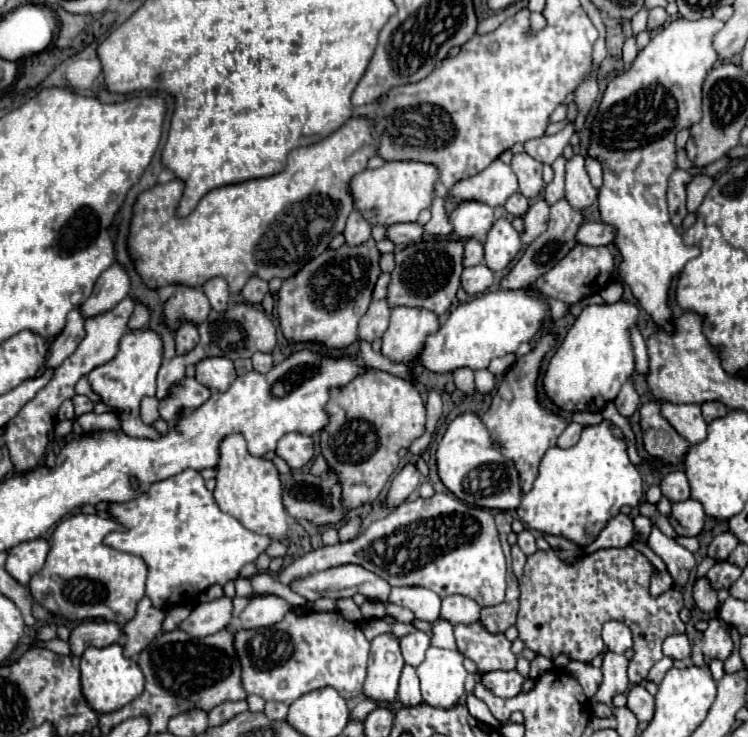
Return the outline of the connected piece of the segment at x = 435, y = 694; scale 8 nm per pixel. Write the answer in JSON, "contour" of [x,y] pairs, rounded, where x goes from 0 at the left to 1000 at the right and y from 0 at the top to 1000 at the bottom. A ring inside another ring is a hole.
{"contour":[[[575,877],[567,898],[556,906],[564,947],[580,961],[604,961],[620,944],[620,885]]]}

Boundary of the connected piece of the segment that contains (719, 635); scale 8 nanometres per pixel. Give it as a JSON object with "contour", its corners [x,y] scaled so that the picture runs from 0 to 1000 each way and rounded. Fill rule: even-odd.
{"contour":[[[957,836],[947,844],[947,852],[941,855],[939,885],[947,893],[963,893],[963,896],[971,896],[979,885],[979,868],[973,863],[973,855]]]}

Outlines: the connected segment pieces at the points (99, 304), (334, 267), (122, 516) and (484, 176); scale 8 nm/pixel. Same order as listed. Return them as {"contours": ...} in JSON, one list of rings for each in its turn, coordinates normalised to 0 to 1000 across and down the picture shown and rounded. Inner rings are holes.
{"contours":[[[[152,355],[134,372],[128,391],[123,393],[120,404],[107,415],[107,421],[112,431],[131,429],[152,418],[171,396],[174,396],[174,374],[160,355]]],[[[495,323],[479,334],[460,331],[452,339],[439,336],[390,377],[382,377],[369,410],[377,453],[393,464],[422,461],[444,472],[463,472],[476,464],[479,437],[489,426],[500,385],[511,372],[505,353],[503,326]]],[[[246,638],[235,646],[227,646],[217,654],[203,657],[203,662],[187,670],[182,678],[166,684],[147,684],[147,695],[155,708],[168,714],[168,722],[150,722],[139,730],[139,738],[187,754],[198,768],[198,787],[195,787],[195,809],[211,825],[227,825],[233,820],[246,820],[246,811],[262,811],[273,803],[281,792],[302,792],[321,782],[321,773],[332,763],[342,763],[348,752],[364,738],[361,727],[342,725],[324,714],[313,700],[297,695],[286,681],[286,673],[273,659],[273,649],[262,638]]],[[[660,217],[650,231],[628,239],[626,244],[615,244],[602,258],[602,274],[596,277],[604,285],[615,271],[642,271],[647,277],[671,280],[682,263],[693,261],[690,236],[671,217]]]]}

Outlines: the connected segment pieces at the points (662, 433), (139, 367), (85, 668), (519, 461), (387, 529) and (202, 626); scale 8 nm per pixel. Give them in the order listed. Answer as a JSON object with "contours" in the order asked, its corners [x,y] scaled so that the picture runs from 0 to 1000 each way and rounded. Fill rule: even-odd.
{"contours":[[[[869,543],[856,554],[856,578],[861,589],[861,608],[869,619],[890,630],[906,630],[917,619],[922,602],[882,562],[882,545]]],[[[201,445],[171,448],[160,461],[158,480],[147,491],[126,499],[118,507],[118,518],[120,518],[123,529],[136,537],[136,545],[160,556],[158,567],[163,573],[163,583],[171,592],[198,594],[198,597],[209,597],[214,592],[211,583],[206,583],[206,578],[198,578],[187,570],[184,556],[187,556],[187,540],[206,537],[206,532],[209,532],[209,507],[217,494],[217,480],[219,480],[219,469],[217,469],[217,456],[211,450],[206,450]]],[[[150,874],[142,879],[115,879],[107,893],[110,909],[110,939],[118,955],[131,966],[152,966],[160,963],[166,955],[176,953],[193,936],[193,917],[187,904],[166,890],[166,879],[160,874]]],[[[727,450],[717,461],[711,478],[693,486],[682,497],[682,502],[676,505],[676,513],[671,513],[671,518],[663,526],[663,535],[658,540],[655,554],[644,564],[647,578],[652,581],[652,586],[658,586],[658,594],[668,602],[668,611],[674,613],[674,619],[687,624],[687,630],[695,640],[698,668],[706,668],[706,662],[711,662],[711,651],[717,649],[719,630],[722,630],[725,619],[730,616],[730,611],[735,605],[743,605],[746,592],[759,578],[759,573],[749,562],[743,562],[741,556],[730,556],[722,548],[719,532],[717,532],[717,516],[719,516],[719,507],[722,507],[725,488],[743,469],[743,464],[746,464],[743,450]]],[[[588,668],[570,678],[543,678],[516,703],[497,708],[479,730],[460,738],[430,741],[396,757],[369,779],[369,787],[385,795],[393,787],[455,765],[481,765],[519,787],[521,795],[570,795],[588,811],[620,806],[642,822],[668,820],[676,801],[676,760],[666,733],[660,697],[650,689],[618,684],[602,668]]],[[[305,809],[265,820],[257,828],[257,833],[241,847],[241,855],[251,858],[257,863],[289,860],[307,847],[310,830],[313,830],[313,820],[310,820],[310,811],[305,811]]]]}

